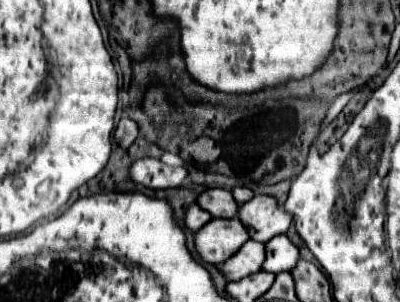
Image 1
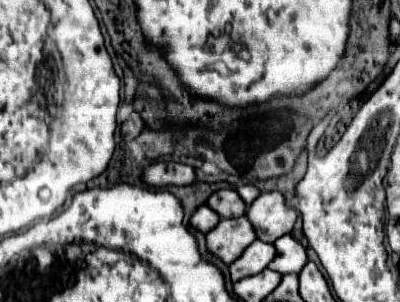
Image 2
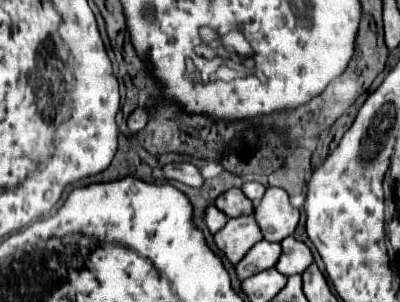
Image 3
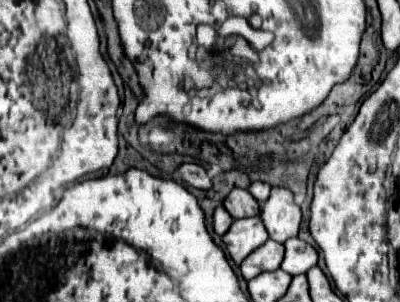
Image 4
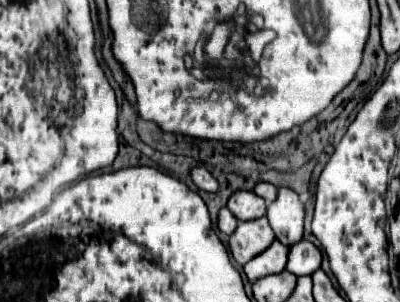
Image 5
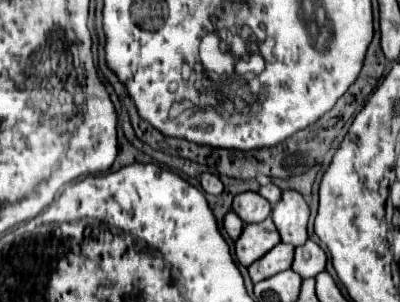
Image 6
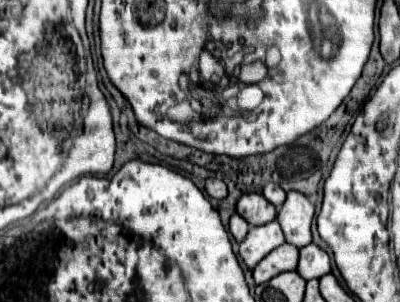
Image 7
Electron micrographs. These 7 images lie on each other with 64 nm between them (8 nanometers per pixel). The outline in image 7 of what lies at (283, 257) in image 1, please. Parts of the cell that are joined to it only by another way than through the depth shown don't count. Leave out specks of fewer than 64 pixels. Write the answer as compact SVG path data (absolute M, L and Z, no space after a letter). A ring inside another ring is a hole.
M308 244L300 250L298 272L300 272L300 276L304 276L304 280L322 278L332 272L330 256L322 248L318 248L316 244Z

